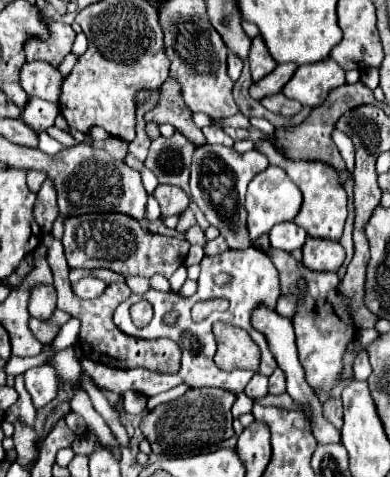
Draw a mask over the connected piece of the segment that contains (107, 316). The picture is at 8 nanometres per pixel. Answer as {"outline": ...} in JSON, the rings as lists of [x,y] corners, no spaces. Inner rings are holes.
{"outline":[[[45,233],[43,235],[43,241],[41,241],[45,247],[47,247],[47,263],[55,275],[55,281],[53,281],[53,287],[57,289],[57,309],[63,309],[67,311],[69,315],[73,317],[79,317],[81,319],[81,335],[79,335],[79,343],[81,343],[81,349],[85,353],[85,357],[97,361],[97,363],[107,363],[111,367],[119,367],[119,369],[133,369],[133,367],[143,367],[143,369],[149,369],[149,371],[159,371],[159,373],[173,373],[177,371],[179,367],[179,357],[181,357],[181,349],[171,341],[171,339],[155,339],[155,341],[139,341],[135,337],[129,337],[129,335],[123,335],[123,331],[119,331],[113,323],[113,311],[115,307],[125,301],[131,293],[131,289],[127,287],[127,283],[113,283],[105,289],[105,293],[97,299],[79,299],[71,285],[69,285],[69,277],[67,277],[67,261],[65,261],[65,255],[63,255],[63,245],[59,239],[55,239],[51,233]]]}

